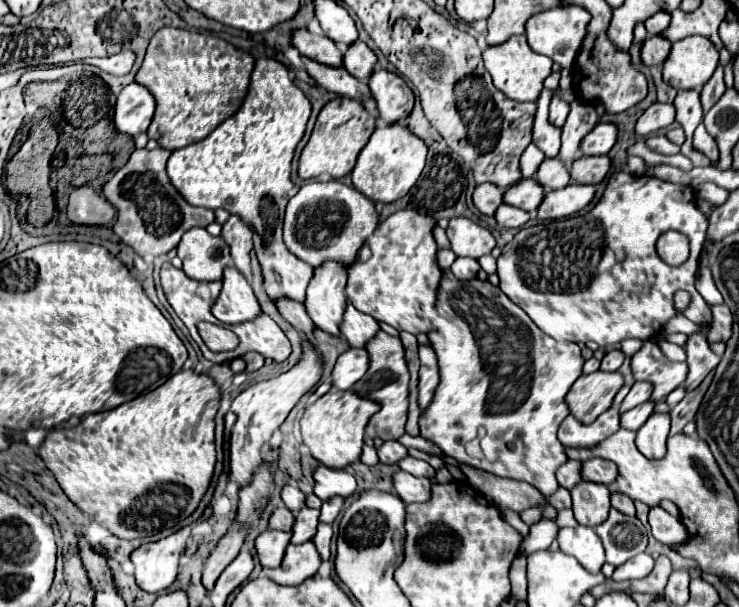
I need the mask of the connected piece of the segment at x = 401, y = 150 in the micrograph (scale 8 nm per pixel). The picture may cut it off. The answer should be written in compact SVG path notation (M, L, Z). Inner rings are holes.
M403 122L379 126L357 158L357 164L351 172L353 186L369 200L377 202L393 202L397 198L403 198L421 176L425 168L425 156L427 156L425 142L419 140L419 136L411 134L411 130Z

